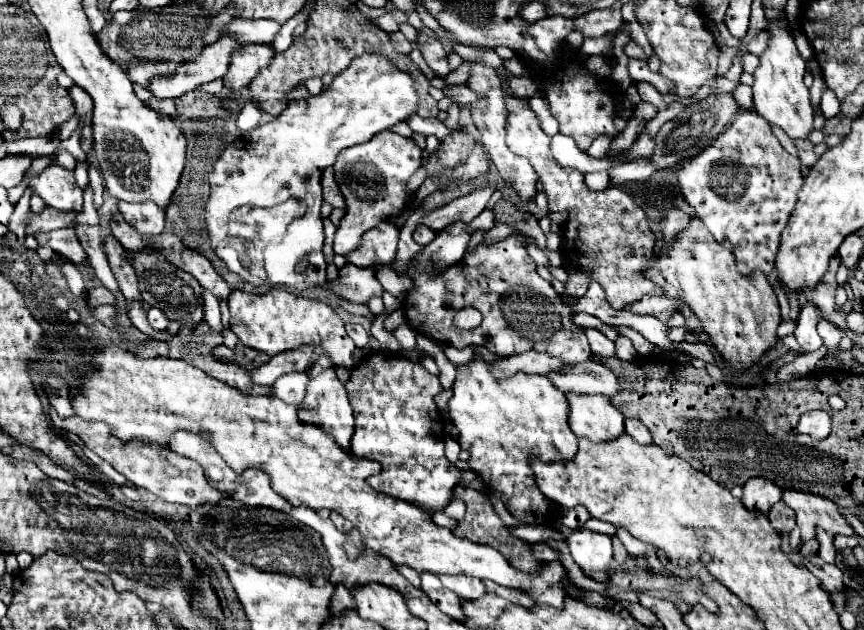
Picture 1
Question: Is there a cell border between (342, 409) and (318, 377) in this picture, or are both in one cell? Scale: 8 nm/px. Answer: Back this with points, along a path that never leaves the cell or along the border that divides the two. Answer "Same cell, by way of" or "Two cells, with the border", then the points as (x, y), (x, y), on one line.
Same cell, by way of (329, 394)

